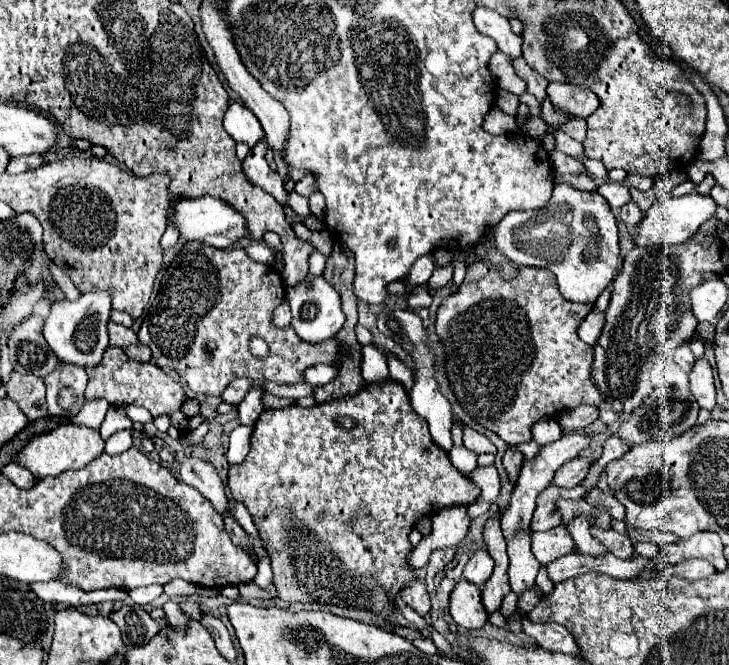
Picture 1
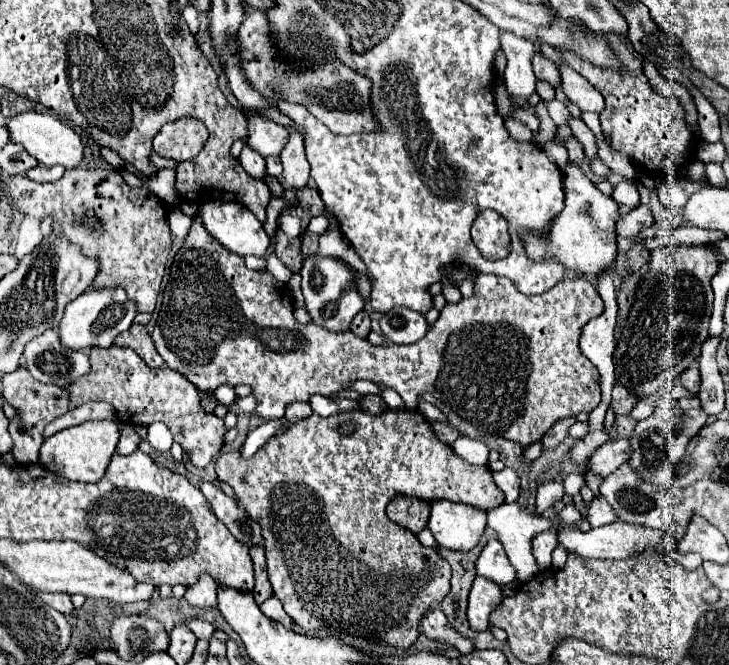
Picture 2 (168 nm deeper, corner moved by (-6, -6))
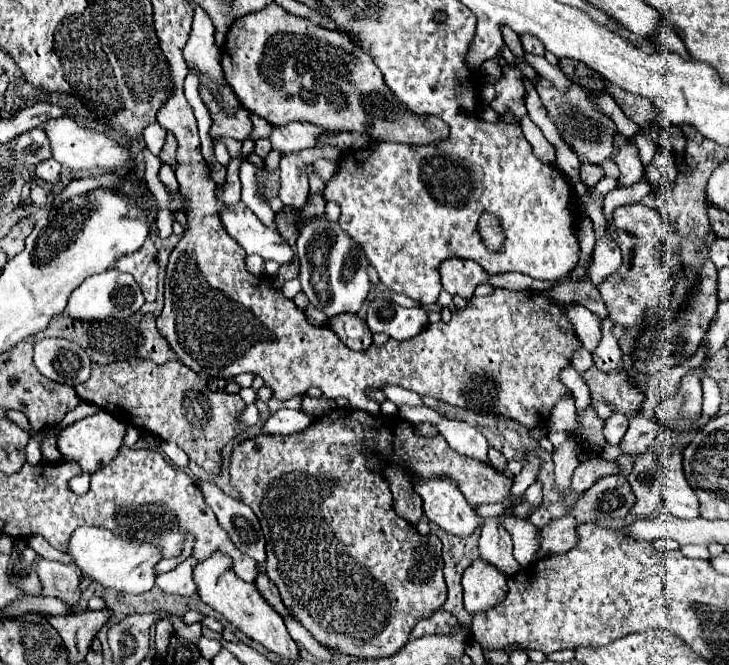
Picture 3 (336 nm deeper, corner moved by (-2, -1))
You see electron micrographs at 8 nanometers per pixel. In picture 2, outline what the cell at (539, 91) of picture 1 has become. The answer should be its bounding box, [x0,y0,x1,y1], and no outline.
[532,52,560,88]

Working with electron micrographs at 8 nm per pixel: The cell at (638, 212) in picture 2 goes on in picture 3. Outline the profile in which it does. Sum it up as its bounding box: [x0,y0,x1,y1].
[598,203,682,329]

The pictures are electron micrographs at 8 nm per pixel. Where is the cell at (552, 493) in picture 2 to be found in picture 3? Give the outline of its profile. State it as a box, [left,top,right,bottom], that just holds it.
[552,439,578,491]

